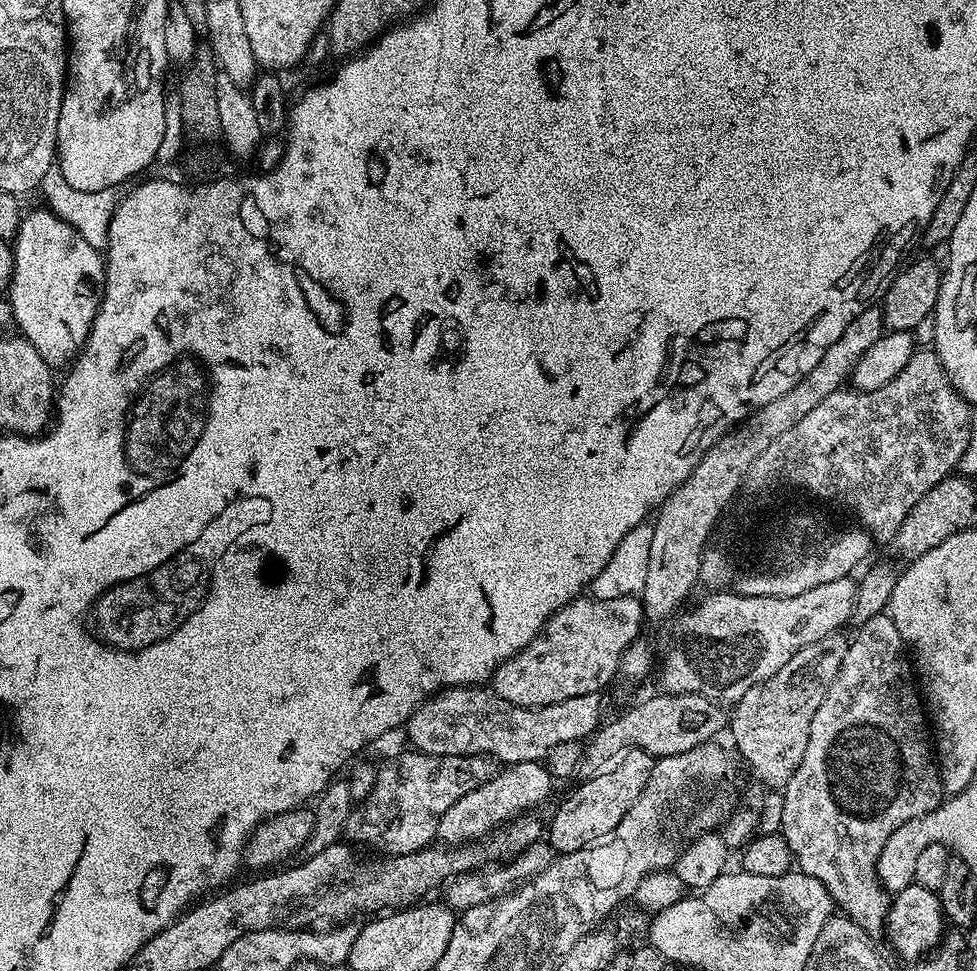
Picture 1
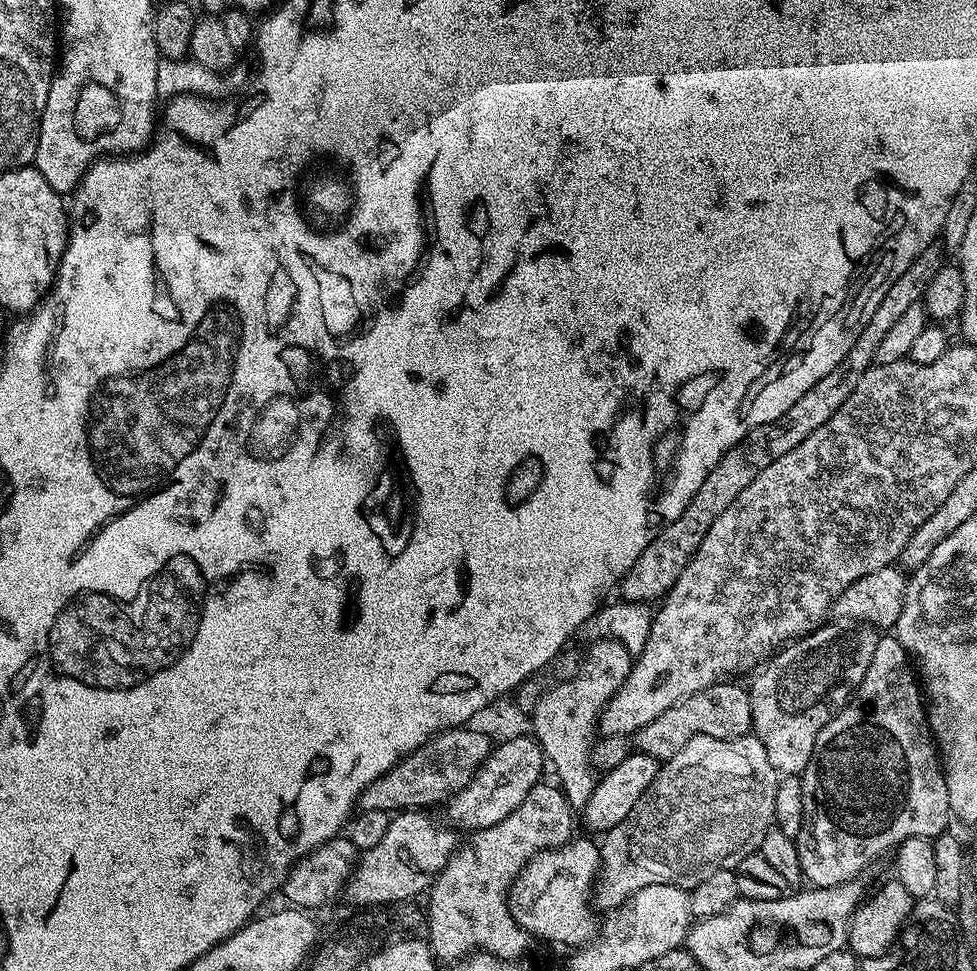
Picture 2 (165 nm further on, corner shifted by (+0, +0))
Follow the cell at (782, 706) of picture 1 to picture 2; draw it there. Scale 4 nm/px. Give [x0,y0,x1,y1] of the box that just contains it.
[748,618,881,777]

